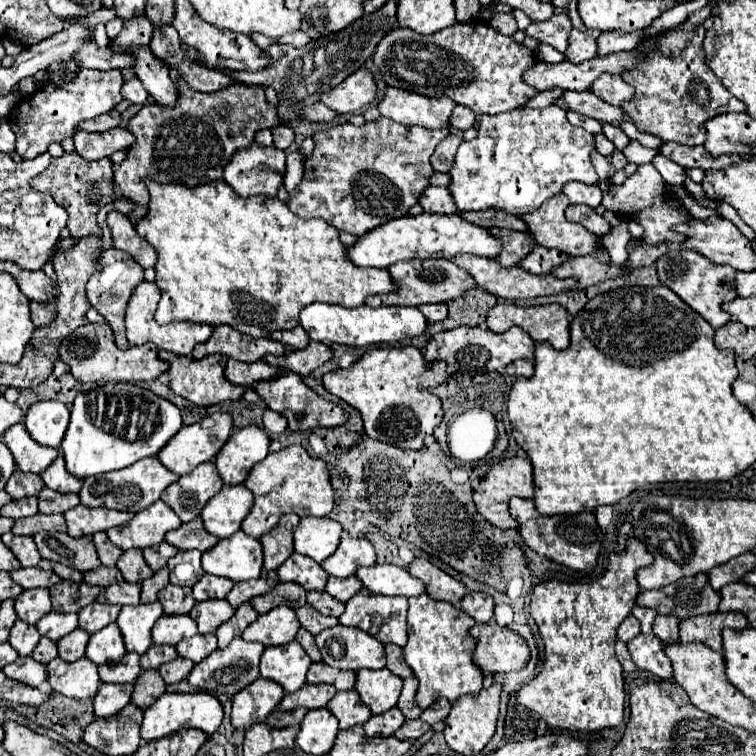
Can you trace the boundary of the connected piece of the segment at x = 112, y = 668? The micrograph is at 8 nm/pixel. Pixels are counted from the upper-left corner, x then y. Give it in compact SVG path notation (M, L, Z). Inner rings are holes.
M127 652L119 662L115 664L101 664L99 666L99 678L101 682L135 682L141 674L139 668L139 654Z

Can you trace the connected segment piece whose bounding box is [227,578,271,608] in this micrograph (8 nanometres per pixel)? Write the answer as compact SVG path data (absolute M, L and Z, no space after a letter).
M255 578L255 580L245 580L245 582L237 582L233 586L233 590L227 594L227 602L237 608L241 606L243 602L249 602L253 596L259 596L259 594L265 594L269 592L271 586L265 578Z

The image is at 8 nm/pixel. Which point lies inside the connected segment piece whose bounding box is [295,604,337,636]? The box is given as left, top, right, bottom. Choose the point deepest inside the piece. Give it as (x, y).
(310, 619)

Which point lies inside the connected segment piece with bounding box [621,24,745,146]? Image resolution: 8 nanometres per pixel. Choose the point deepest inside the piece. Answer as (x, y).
(665, 104)

